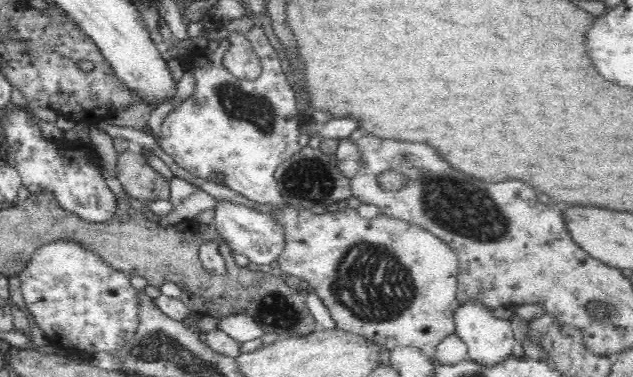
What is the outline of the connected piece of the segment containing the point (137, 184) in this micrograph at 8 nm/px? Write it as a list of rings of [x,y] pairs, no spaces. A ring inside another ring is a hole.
[[[127,150],[118,154],[116,178],[131,199],[169,200],[169,176],[155,171],[139,152]]]

